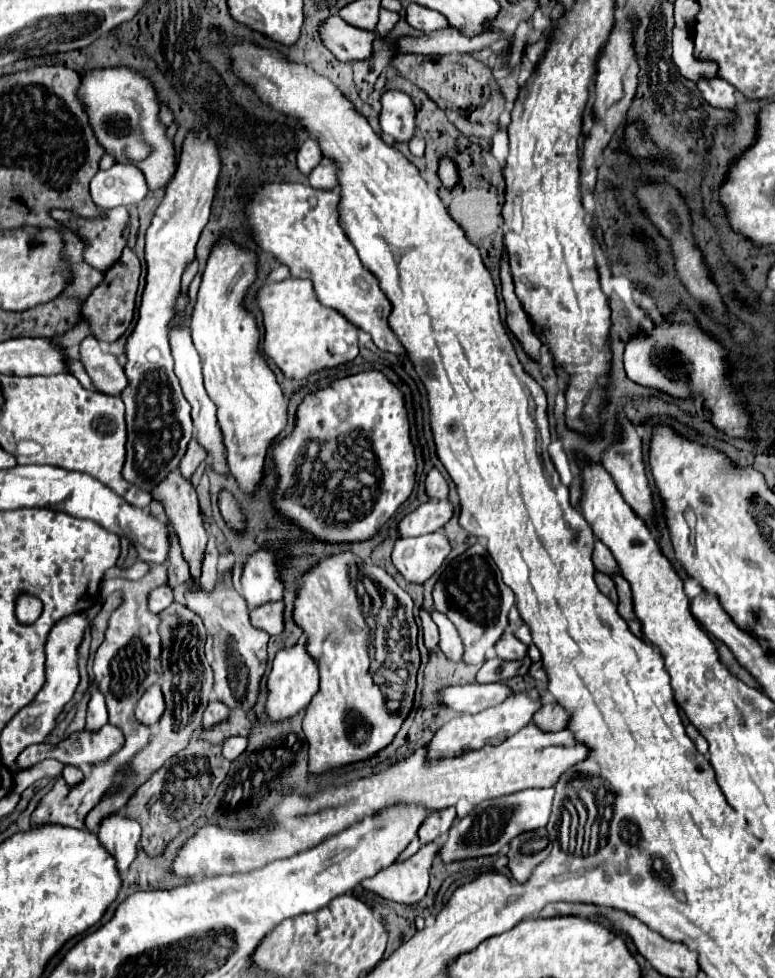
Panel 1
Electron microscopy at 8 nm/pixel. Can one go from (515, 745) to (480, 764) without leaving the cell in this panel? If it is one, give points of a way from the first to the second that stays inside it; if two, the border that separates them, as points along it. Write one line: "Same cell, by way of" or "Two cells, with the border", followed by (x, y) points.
Same cell, by way of (497, 755)

